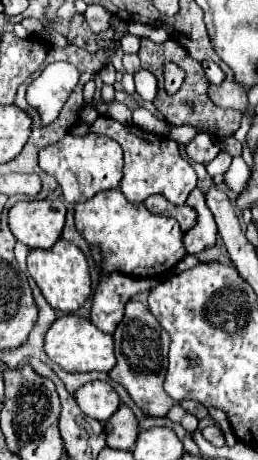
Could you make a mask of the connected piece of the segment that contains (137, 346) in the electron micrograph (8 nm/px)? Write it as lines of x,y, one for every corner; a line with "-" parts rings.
129,301
125,305
125,317
117,325
117,329
113,333
113,339
115,339
117,365
109,371
109,377
113,381
121,383
141,409
147,409
155,417
163,417
163,415
167,415
167,411
173,405
181,405
185,411
193,413
197,419
207,415
207,407
199,405
197,401
179,401
177,403
175,399
171,399
165,393
165,389
163,389
163,373
167,373
169,335
167,335
167,331
161,329
159,321
151,315
151,311
143,303

